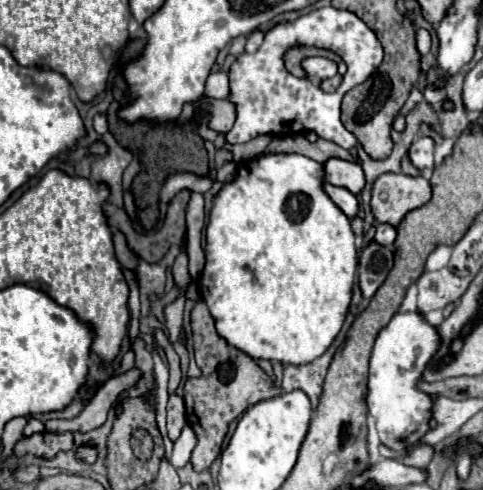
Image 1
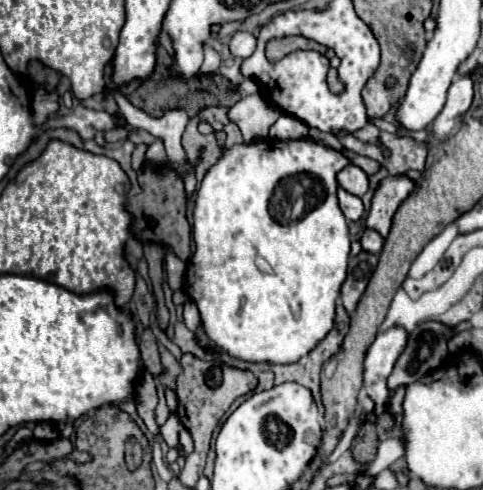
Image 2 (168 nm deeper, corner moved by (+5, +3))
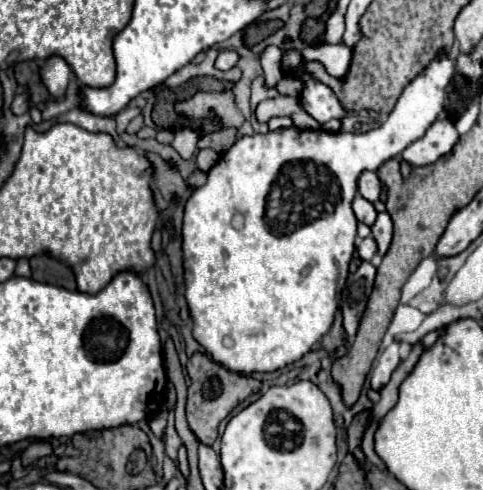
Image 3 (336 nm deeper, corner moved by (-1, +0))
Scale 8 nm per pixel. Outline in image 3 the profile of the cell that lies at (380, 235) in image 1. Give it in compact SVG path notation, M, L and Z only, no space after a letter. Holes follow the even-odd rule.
M371 236L363 238L357 242L357 252L359 252L359 258L361 260L371 260L375 254L377 254L377 244Z

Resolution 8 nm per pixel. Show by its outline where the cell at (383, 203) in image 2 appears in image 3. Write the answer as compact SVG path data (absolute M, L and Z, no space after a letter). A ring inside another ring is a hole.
M387 212L377 216L375 224L371 226L371 236L377 242L377 254L383 256L391 244L391 236L393 236L393 224L391 224L391 216Z

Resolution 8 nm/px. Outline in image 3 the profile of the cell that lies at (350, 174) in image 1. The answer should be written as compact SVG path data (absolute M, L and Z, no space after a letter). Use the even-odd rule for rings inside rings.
M363 172L359 178L359 194L369 202L377 202L381 196L381 180L377 172Z

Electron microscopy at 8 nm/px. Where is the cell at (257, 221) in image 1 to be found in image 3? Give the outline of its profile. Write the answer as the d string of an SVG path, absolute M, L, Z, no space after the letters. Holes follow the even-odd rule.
M439 56L435 58L425 70L423 74L419 74L401 94L401 98L397 100L393 112L387 116L387 120L369 130L369 132L325 132L325 130L301 130L301 128L279 128L279 130L271 130L267 134L253 134L253 136L243 136L239 138L221 158L215 166L211 166L211 170L207 172L207 182L197 188L187 204L185 204L185 216L183 216L183 280L185 280L185 300L189 306L189 314L193 320L193 338L207 350L207 354L211 356L213 362L225 366L227 370L233 372L243 372L243 374L251 374L251 372L275 372L279 368L285 368L287 364L293 364L295 360L299 360L301 356L305 356L313 344L317 344L327 330L333 324L333 316L337 312L337 302L341 296L341 288L345 286L345 278L347 278L347 268L349 268L349 260L355 252L355 236L357 236L357 218L353 214L351 208L351 200L357 194L357 178L361 172L365 170L377 170L381 164L385 164L387 160L395 158L397 154L403 152L405 146L409 146L411 142L419 140L425 130L437 120L437 116L445 110L443 102L445 102L445 88L451 82L455 68L453 68L453 60ZM235 214L239 214L243 218L243 226L235 228L233 226L233 218Z

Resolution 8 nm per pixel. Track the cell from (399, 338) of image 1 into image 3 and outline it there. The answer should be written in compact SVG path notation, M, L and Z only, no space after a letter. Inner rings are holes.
M391 342L391 346L387 346L381 352L379 362L371 374L371 388L381 390L389 382L389 378L397 366L399 366L399 342Z

